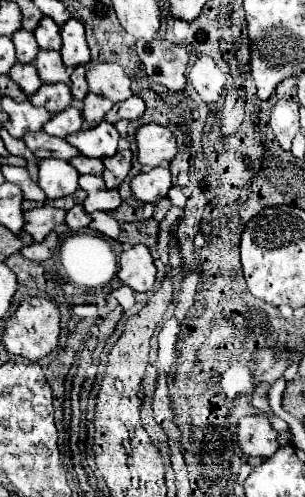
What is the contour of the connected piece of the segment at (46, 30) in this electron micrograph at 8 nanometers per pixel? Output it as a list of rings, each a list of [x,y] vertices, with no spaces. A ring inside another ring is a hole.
[[[42,16],[38,28],[34,30],[34,36],[36,36],[40,48],[46,48],[46,50],[60,50],[60,46],[62,46],[60,26],[58,26],[50,16]]]

